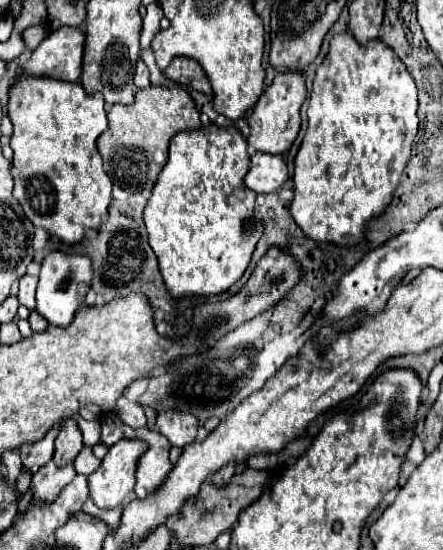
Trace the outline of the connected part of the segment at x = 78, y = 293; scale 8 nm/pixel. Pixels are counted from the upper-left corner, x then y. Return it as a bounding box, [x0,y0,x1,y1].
[36,251,92,327]

